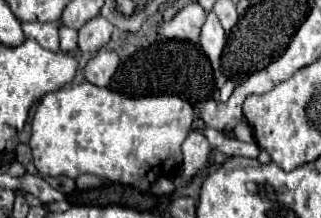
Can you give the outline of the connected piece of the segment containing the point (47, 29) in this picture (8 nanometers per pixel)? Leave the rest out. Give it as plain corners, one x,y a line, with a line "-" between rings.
23,22
23,32
27,38
37,40
43,48
57,52
59,50
59,38
57,38
57,22

